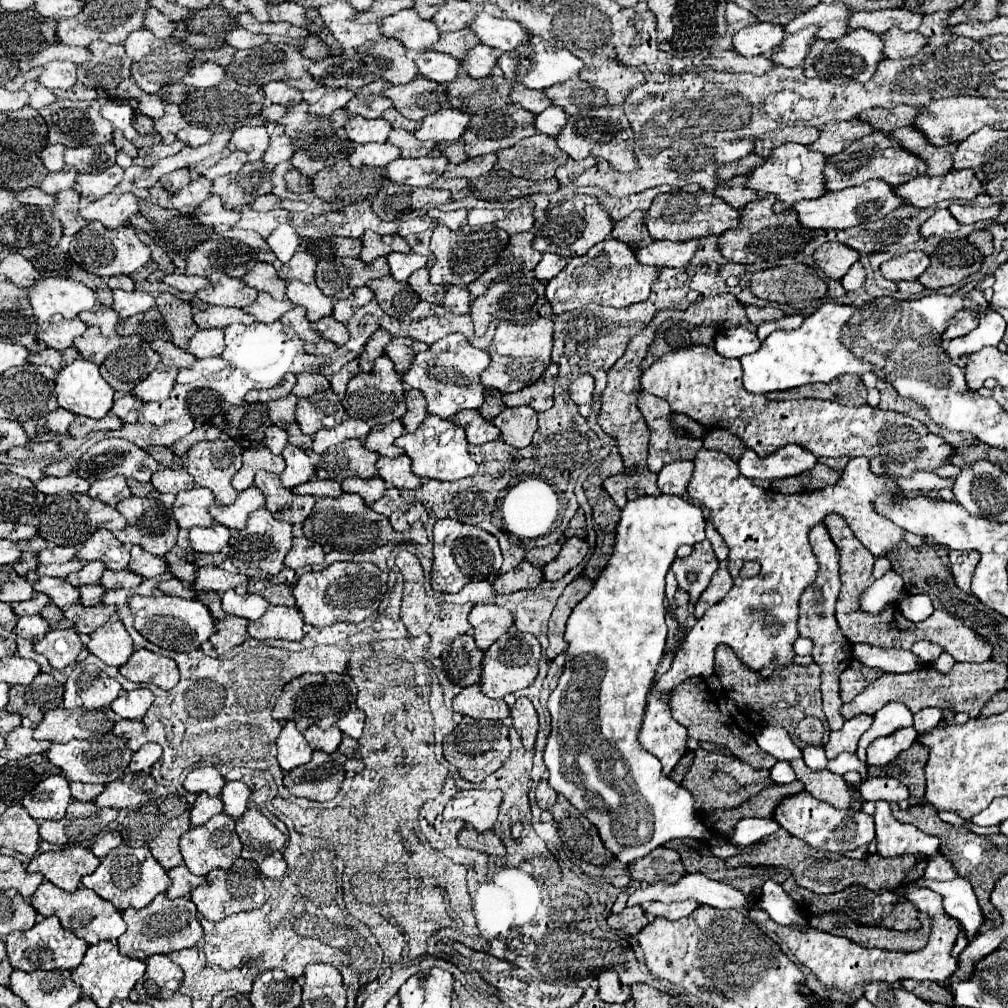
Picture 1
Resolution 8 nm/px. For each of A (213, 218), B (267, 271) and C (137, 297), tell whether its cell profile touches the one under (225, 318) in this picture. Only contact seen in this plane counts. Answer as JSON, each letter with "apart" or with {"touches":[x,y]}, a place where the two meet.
{"A":"apart","B":"apart","C":"apart"}

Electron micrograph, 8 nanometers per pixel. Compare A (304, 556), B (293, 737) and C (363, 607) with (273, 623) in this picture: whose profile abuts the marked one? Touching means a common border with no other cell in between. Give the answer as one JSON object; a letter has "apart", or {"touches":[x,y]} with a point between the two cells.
{"A":"apart","B":"apart","C":{"touches":[301,612]}}

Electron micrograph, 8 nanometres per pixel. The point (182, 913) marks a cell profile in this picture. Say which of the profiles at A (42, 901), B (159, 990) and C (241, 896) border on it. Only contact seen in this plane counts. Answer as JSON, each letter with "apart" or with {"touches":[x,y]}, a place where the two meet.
{"A":{"touches":[125,925]},"B":{"touches":[157,953]},"C":{"touches":[195,905]}}

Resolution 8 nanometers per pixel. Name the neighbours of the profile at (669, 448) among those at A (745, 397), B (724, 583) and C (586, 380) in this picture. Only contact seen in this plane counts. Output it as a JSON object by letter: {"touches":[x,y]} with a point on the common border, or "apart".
{"A":{"touches":[660,398]},"B":"apart","C":"apart"}

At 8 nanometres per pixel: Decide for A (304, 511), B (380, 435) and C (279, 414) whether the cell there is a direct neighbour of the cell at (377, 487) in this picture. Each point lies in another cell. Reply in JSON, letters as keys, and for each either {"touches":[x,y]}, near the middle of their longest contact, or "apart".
{"A":"apart","B":"apart","C":"apart"}

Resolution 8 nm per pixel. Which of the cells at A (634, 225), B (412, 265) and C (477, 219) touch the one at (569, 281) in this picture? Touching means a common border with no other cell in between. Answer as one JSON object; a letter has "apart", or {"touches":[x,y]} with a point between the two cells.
{"A":{"touches":[623,241]},"B":"apart","C":"apart"}

